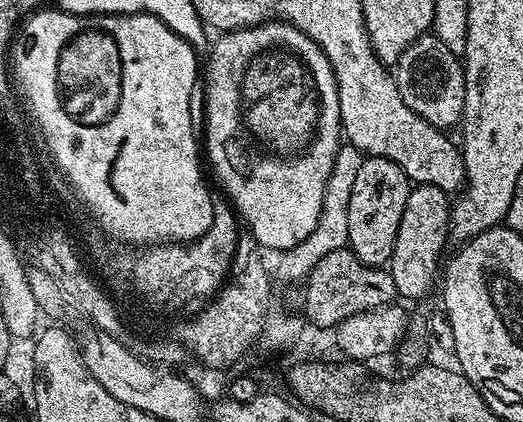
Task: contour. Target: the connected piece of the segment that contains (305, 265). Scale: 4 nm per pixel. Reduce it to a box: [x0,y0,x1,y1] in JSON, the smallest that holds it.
[277,142,364,282]

